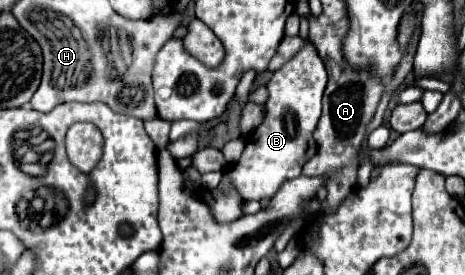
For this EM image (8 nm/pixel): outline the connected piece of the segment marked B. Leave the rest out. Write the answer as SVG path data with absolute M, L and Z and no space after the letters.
M311 45L303 47L289 63L277 69L267 83L269 99L265 103L265 119L249 137L241 159L235 163L231 179L243 199L269 201L279 187L293 177L299 177L303 165L315 155L313 131L321 117L321 97L327 85L323 61Z

